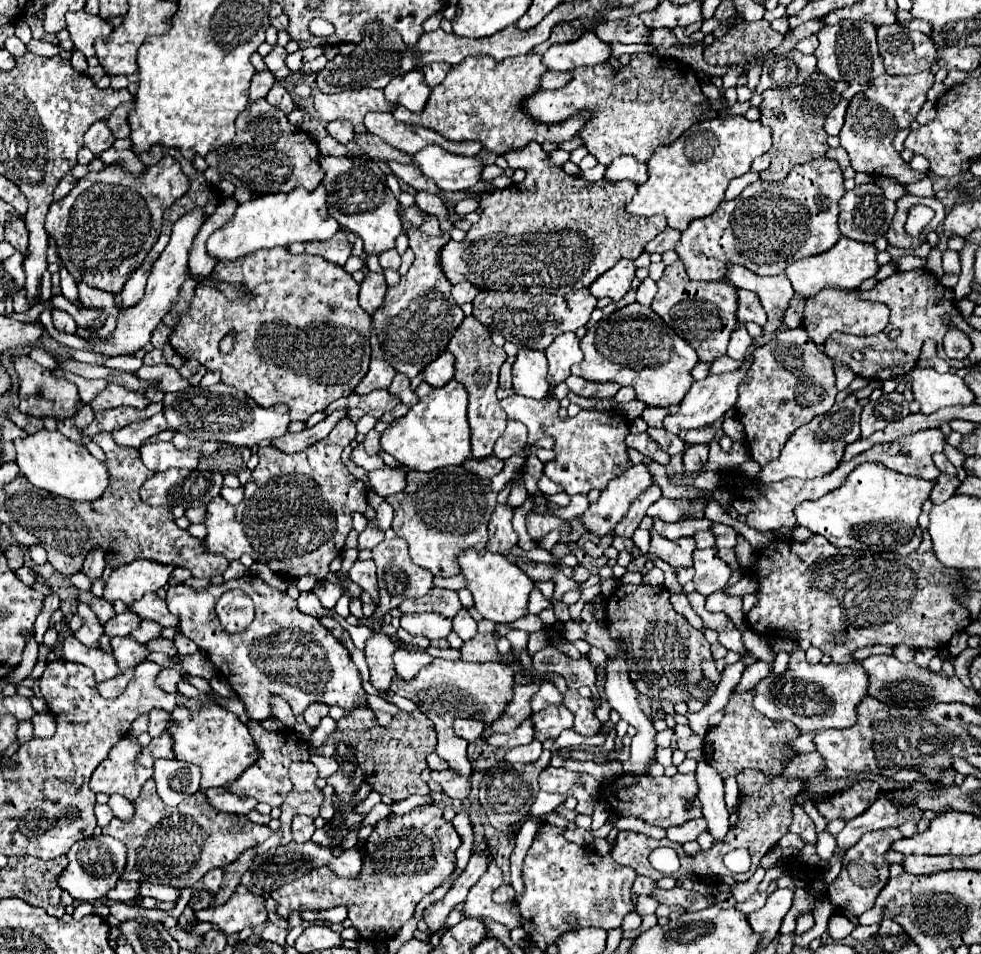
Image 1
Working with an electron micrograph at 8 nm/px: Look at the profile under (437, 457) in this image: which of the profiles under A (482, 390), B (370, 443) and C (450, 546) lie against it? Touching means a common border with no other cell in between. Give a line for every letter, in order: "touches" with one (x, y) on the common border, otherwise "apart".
A: touches (466, 414)
B: touches (380, 442)
C: touches (435, 469)

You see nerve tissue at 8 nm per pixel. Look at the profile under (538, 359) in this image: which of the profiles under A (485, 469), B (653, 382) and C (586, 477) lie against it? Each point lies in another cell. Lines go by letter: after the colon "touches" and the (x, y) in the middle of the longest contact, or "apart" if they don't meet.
A: apart
B: apart
C: touches (530, 397)

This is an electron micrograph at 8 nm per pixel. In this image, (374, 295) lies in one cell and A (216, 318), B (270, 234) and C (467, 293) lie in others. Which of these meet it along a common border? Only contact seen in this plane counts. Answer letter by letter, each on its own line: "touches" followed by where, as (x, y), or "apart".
A: touches (360, 304)
B: apart
C: apart

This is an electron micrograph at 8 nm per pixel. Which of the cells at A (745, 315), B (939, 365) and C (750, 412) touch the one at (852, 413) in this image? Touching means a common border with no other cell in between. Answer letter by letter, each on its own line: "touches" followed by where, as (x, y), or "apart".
A: apart
B: apart
C: touches (793, 433)

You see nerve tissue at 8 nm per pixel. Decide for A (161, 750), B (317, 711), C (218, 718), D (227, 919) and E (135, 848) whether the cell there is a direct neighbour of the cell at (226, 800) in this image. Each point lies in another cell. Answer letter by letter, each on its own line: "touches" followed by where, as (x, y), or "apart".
A: apart
B: apart
C: touches (214, 787)
D: apart
E: touches (220, 810)

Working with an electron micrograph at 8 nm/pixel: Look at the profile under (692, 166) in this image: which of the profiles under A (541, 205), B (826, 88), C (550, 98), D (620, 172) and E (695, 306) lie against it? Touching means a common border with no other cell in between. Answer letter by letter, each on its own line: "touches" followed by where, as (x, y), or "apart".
A: touches (635, 213)
B: touches (770, 131)
C: touches (673, 141)
D: touches (648, 174)
E: apart

